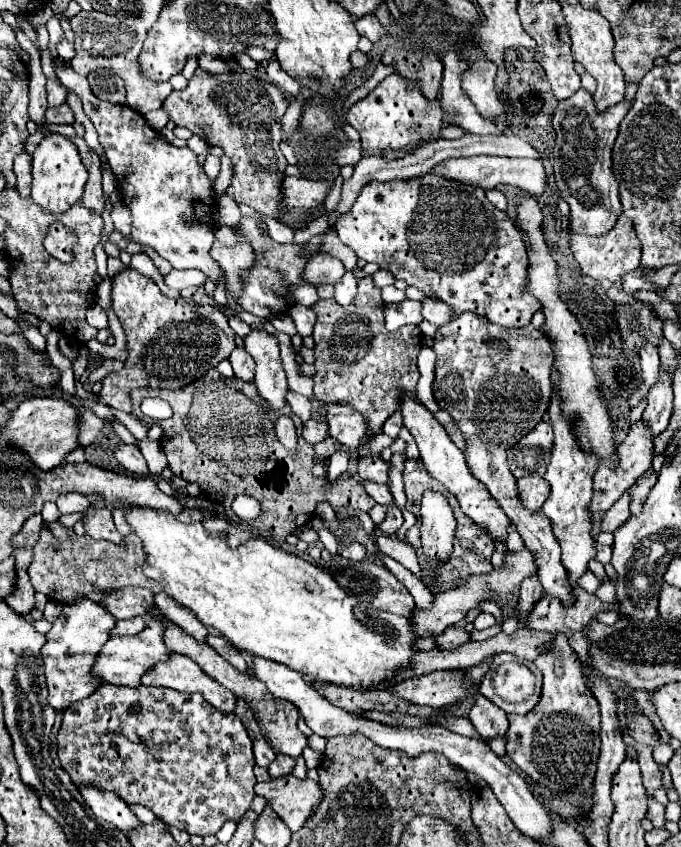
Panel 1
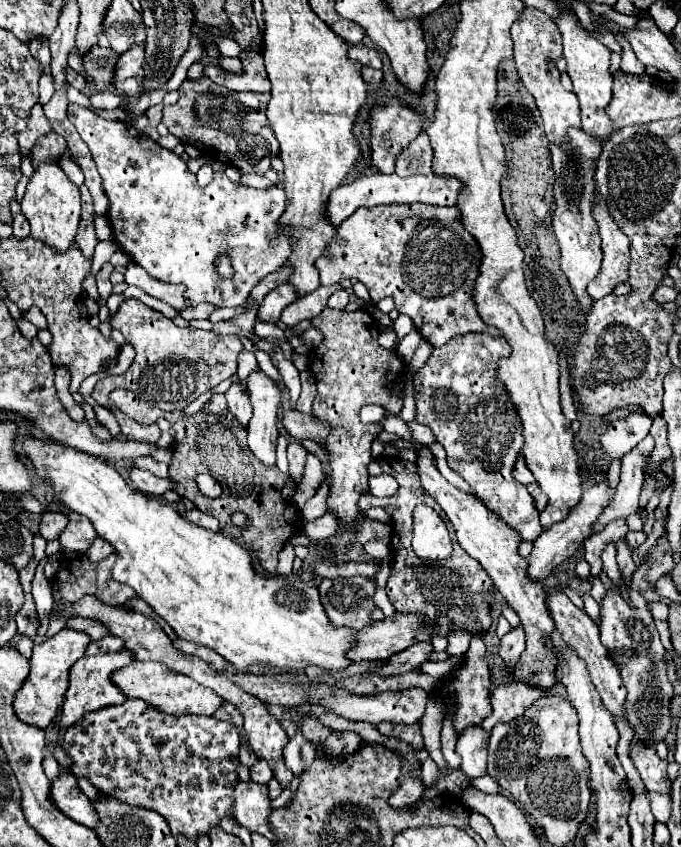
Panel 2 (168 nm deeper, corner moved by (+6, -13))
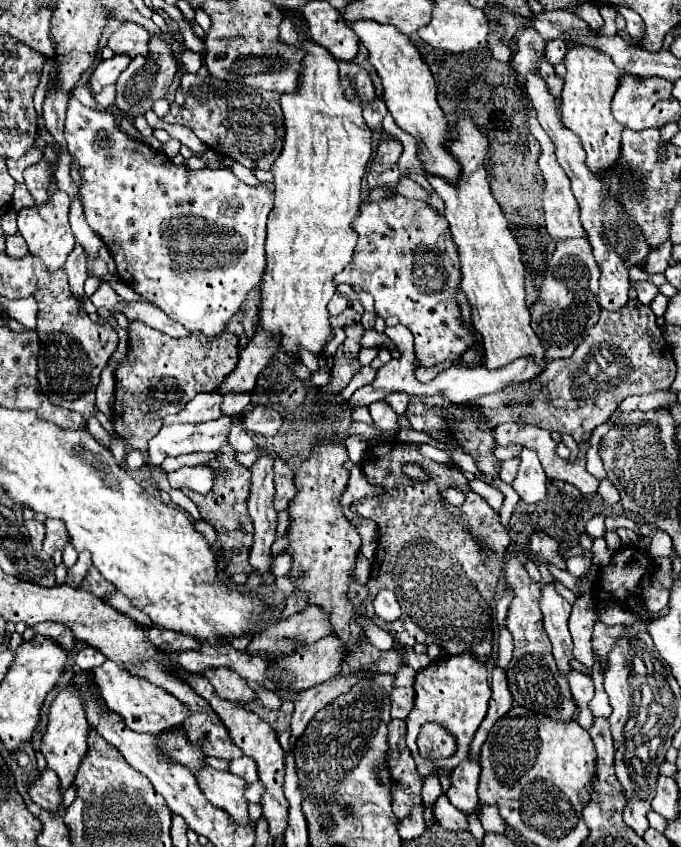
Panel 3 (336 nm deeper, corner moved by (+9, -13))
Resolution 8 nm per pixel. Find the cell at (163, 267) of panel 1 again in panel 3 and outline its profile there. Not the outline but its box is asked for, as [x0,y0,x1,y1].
[64,245,86,299]

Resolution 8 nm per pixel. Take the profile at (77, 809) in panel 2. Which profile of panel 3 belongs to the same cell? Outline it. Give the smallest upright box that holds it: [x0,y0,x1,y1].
[28,769,62,811]

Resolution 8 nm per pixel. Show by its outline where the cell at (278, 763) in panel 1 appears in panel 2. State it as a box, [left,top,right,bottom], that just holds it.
[251,761,273,783]

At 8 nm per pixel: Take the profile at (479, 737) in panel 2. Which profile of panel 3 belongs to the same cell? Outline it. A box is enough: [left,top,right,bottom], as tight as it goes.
[446,759,480,813]

